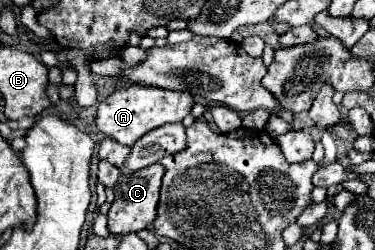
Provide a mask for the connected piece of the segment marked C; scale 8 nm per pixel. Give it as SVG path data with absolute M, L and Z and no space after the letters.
M160 163L150 165L146 169L140 169L136 173L128 173L128 169L122 171L118 183L114 185L114 203L108 211L108 229L110 233L136 233L140 229L148 229L152 221L156 219L156 205L160 199L160 185L164 177L164 167Z

